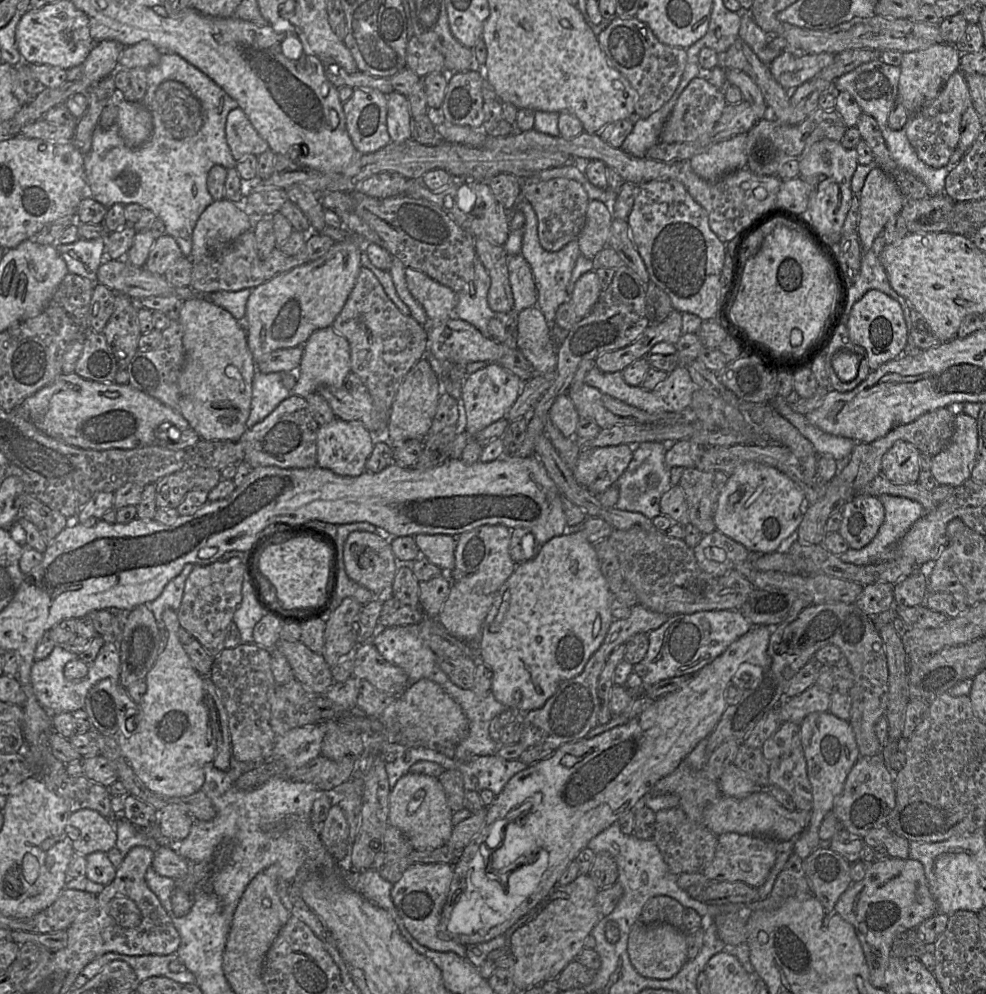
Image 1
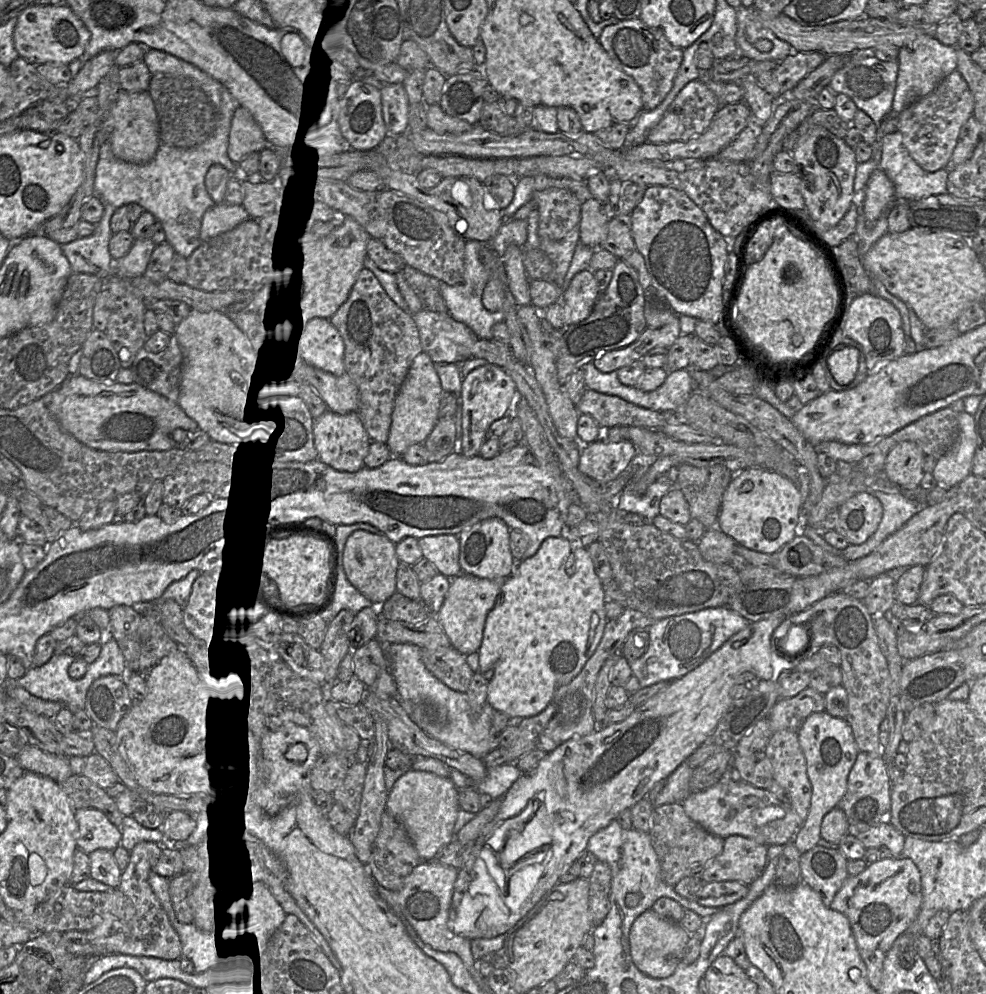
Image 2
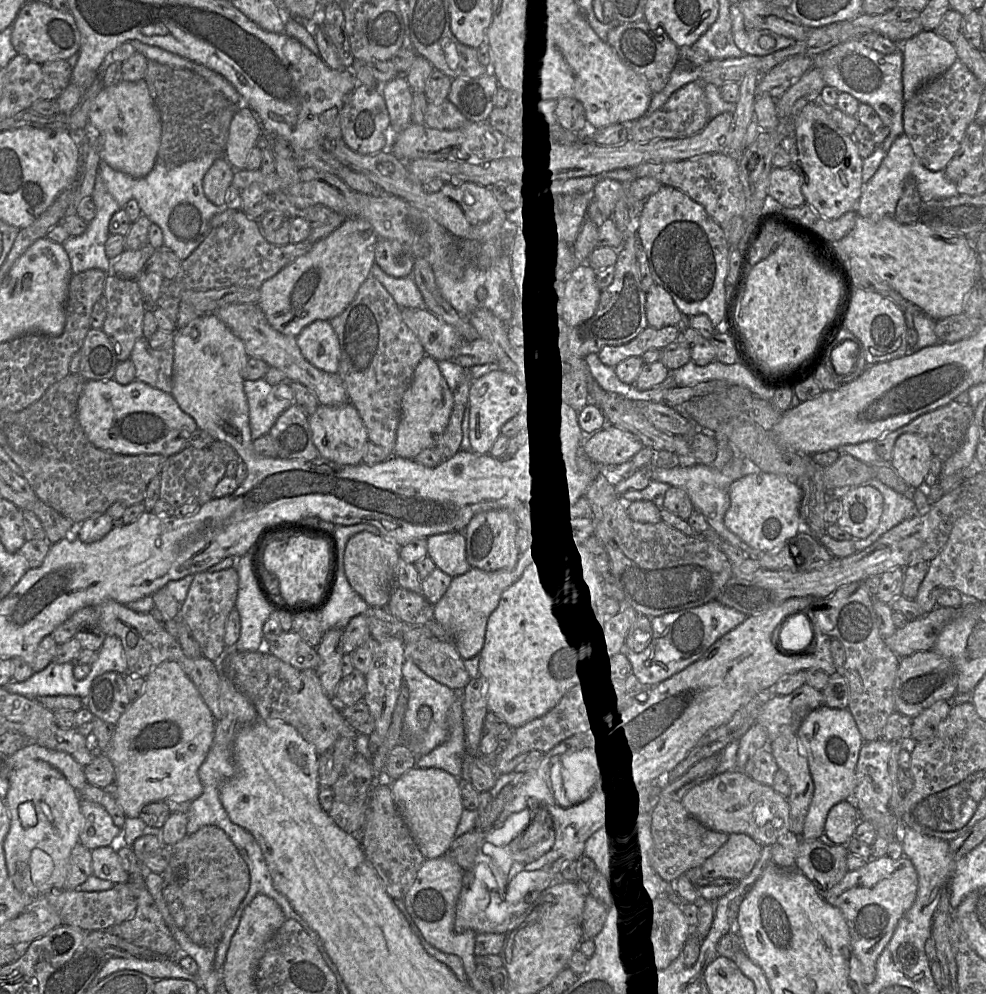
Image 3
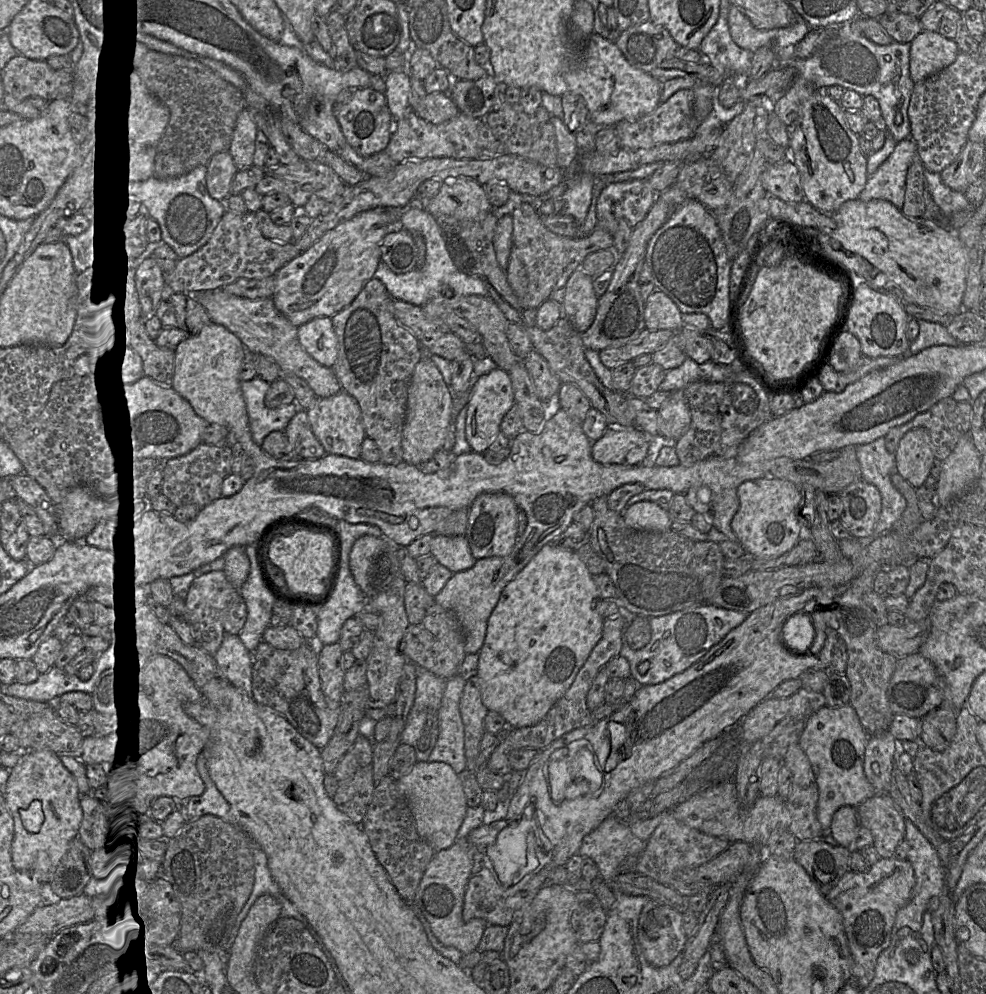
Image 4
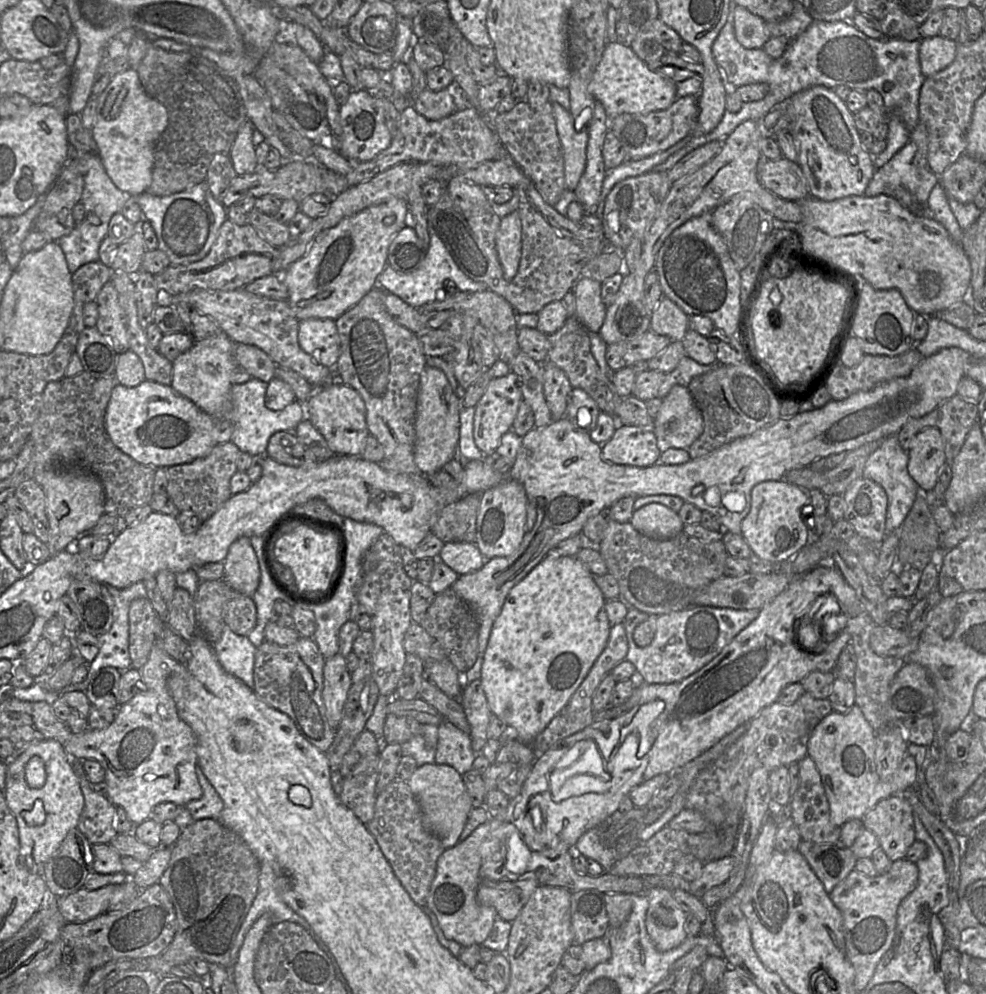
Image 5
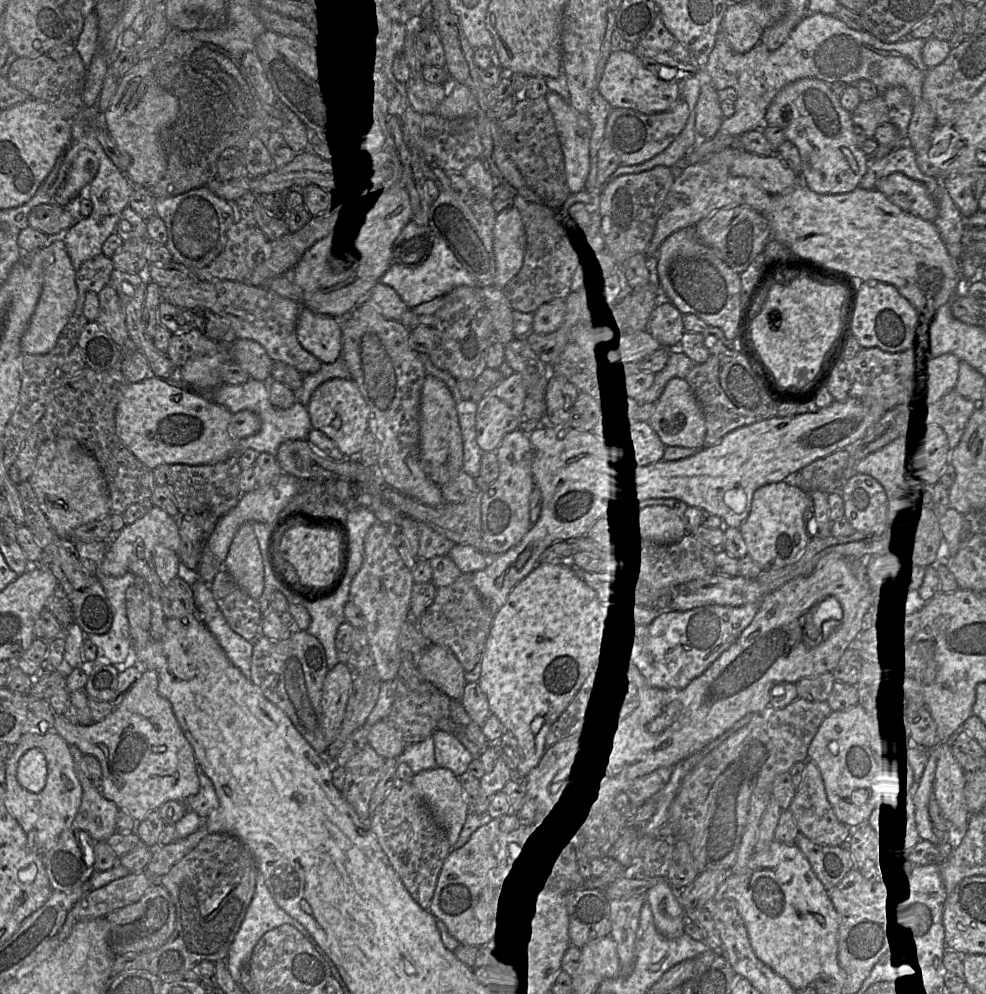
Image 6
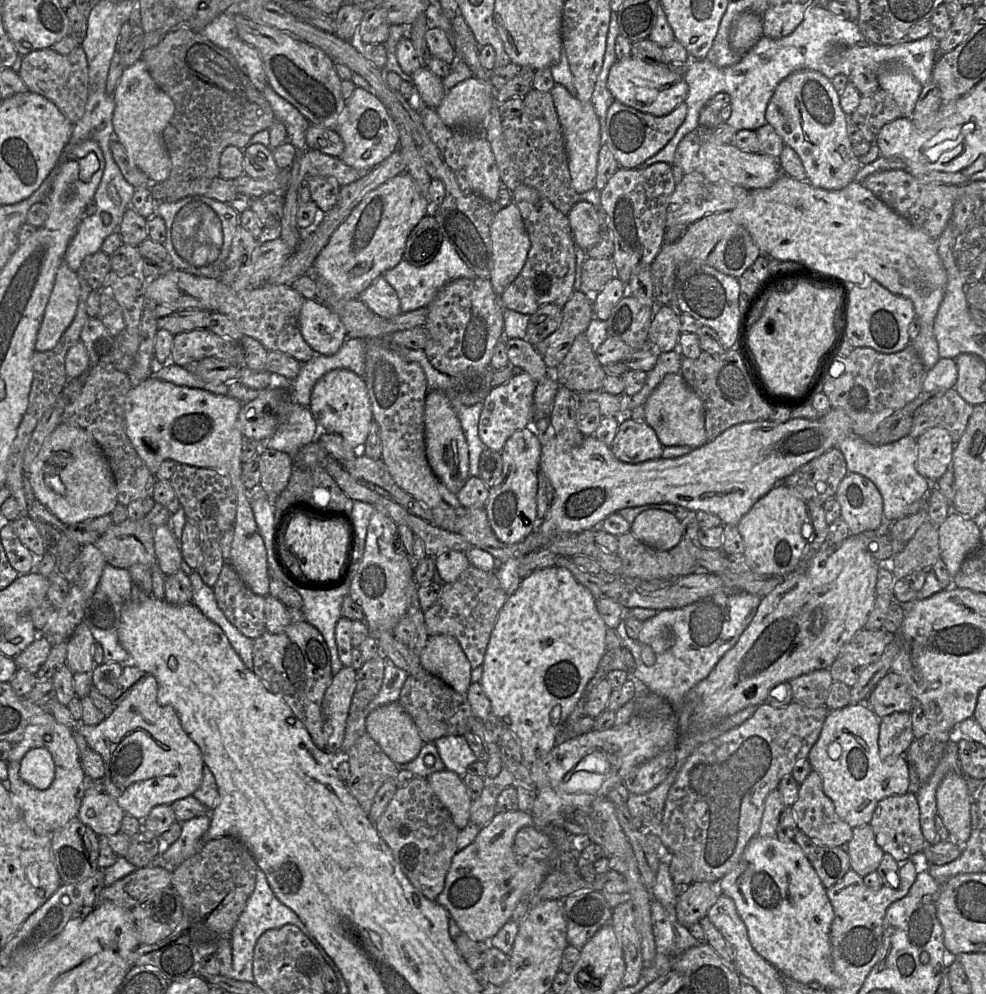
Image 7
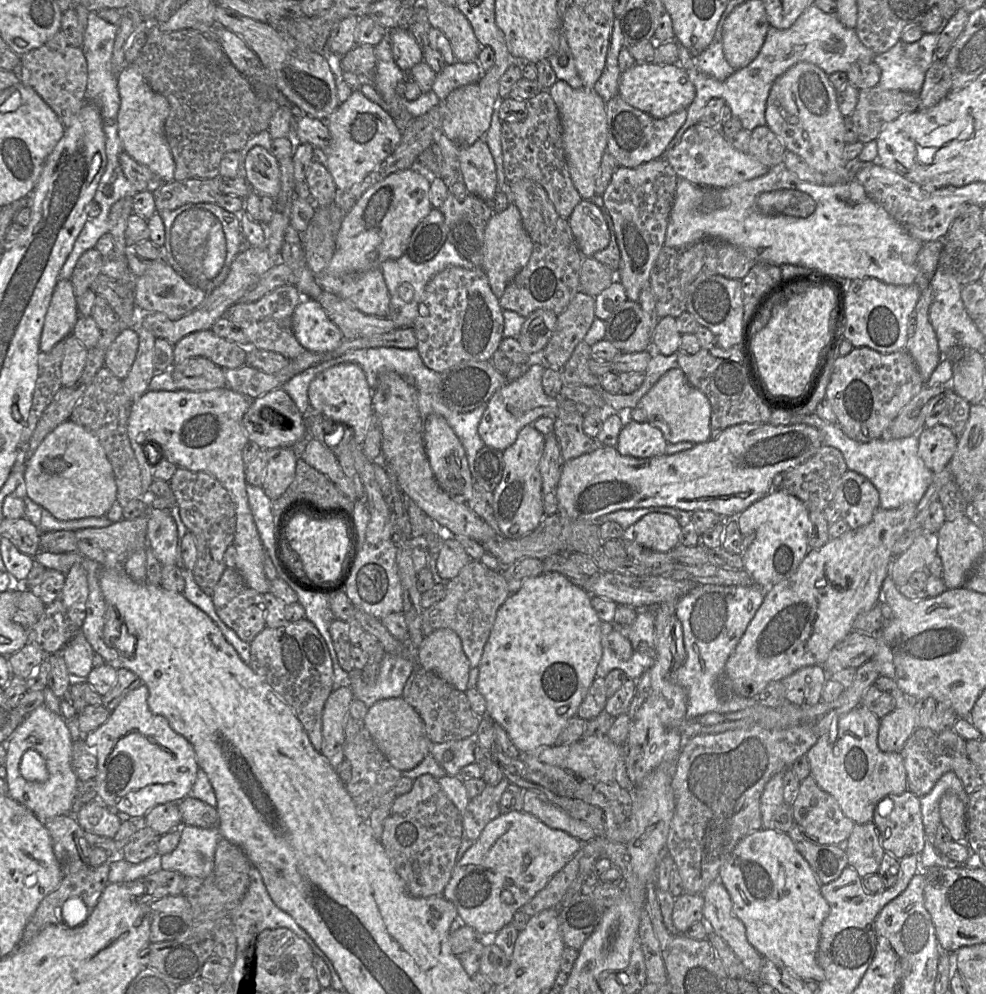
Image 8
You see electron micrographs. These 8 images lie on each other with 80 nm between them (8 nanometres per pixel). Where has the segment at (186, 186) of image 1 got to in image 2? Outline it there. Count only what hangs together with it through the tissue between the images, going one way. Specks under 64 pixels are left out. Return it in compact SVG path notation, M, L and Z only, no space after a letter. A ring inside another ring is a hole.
M147 48L143 61L151 75L161 72L194 80L214 107L215 129L203 143L192 148L177 148L161 143L154 158L144 165L117 158L111 150L110 142L105 141L100 145L95 169L95 194L103 201L103 205L109 203L116 208L129 203L139 204L161 223L166 241L175 252L188 258L201 244L199 235L204 213L215 205L205 187L208 169L213 164L220 164L231 174L239 174L237 164L229 158L227 149L231 120L240 103L221 82L195 65L169 53Z

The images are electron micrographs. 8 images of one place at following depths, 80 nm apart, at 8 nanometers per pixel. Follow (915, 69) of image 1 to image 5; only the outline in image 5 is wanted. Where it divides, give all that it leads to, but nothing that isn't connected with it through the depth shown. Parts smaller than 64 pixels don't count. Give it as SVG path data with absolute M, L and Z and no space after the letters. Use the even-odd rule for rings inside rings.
M940 35L920 39L919 61L922 74L927 77L949 66L955 56L956 41Z

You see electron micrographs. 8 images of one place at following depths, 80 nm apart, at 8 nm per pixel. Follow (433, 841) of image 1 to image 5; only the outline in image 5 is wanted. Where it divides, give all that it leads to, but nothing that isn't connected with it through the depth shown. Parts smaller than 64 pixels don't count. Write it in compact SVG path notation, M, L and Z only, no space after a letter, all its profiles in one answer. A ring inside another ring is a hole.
M424 764L415 769L406 783L421 808L424 829L436 836L444 848L455 846L473 808L462 775L447 764Z

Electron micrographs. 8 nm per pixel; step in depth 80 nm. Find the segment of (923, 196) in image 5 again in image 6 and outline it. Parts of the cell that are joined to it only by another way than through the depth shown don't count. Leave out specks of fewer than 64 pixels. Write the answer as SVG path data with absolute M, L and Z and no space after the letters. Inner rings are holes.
M910 144L901 145L891 150L883 158L870 162L859 187L873 190L878 180L895 172L900 172L910 179L923 183L931 196L938 187L936 178L925 175L919 169L916 163L916 152Z

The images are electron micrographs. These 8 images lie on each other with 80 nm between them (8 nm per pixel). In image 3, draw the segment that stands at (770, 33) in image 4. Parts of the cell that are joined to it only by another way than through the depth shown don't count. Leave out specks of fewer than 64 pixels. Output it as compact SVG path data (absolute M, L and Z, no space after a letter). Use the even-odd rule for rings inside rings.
M730 4L730 14L732 14L731 20L731 31L733 34L734 42L737 46L746 54L753 56L766 56L772 54L772 48L763 49L758 45L758 40L761 35L771 36L775 41L781 41L781 46L789 47L795 43L792 38L787 38L778 35L770 30L747 30L744 25L743 15L736 5Z

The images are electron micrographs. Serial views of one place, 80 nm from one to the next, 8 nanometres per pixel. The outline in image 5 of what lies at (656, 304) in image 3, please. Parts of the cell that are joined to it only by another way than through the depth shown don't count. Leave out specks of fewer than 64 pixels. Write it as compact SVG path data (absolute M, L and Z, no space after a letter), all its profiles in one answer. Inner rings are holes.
M663 296L650 316L650 331L682 341L687 331L686 315L672 300Z

